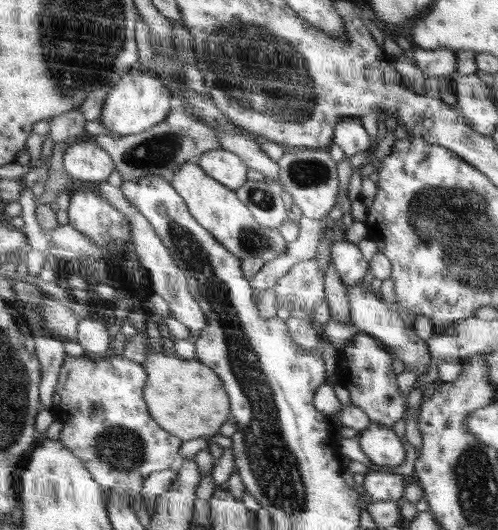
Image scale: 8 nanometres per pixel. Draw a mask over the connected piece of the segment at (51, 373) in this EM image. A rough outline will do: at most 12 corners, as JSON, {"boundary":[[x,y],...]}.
{"boundary":[[32,327],[42,372],[41,409],[53,410],[56,379],[66,356],[62,341]]}

